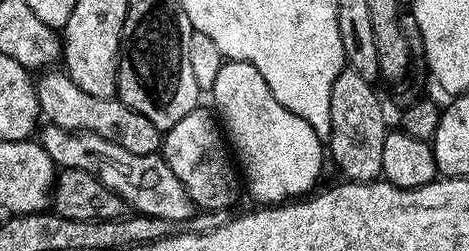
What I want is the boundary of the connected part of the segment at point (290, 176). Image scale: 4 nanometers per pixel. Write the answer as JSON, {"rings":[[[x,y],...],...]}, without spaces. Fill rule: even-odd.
{"rings":[[[223,63],[220,74],[216,74],[213,96],[213,107],[240,169],[245,191],[247,188],[262,206],[277,206],[305,197],[322,172],[322,156],[324,160],[324,144],[316,130],[276,102],[268,82],[251,64]]]}

